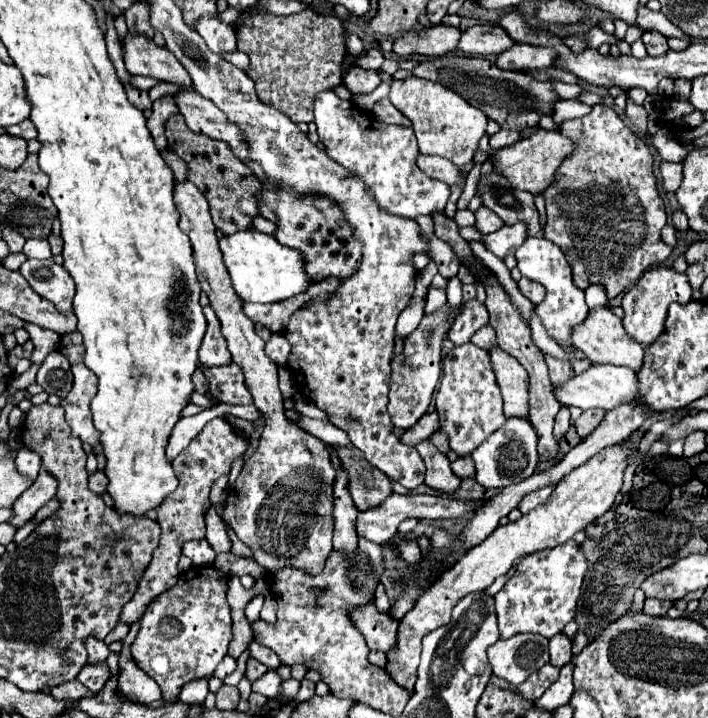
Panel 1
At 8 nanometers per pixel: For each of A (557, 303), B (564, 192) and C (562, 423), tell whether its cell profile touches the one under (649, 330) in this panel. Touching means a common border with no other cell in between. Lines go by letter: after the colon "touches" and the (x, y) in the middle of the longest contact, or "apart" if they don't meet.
A: apart
B: touches (640, 277)
C: apart

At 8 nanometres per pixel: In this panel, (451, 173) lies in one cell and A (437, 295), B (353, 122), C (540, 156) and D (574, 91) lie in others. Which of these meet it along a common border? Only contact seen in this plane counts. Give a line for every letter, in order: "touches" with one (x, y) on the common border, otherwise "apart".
A: apart
B: touches (429, 175)
C: apart
D: apart

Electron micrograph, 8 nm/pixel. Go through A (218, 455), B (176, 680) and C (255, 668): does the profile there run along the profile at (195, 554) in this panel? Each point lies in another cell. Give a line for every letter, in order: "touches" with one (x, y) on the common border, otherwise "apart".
A: touches (190, 540)
B: touches (203, 565)
C: apart

